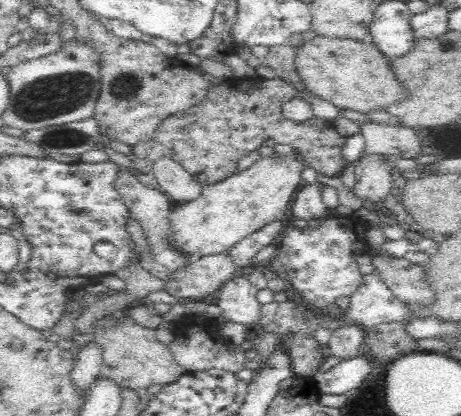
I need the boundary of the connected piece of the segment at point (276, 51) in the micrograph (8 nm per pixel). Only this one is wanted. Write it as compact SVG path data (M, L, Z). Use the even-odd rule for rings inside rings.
M288 43L268 47L267 54L261 58L261 65L274 69L277 77L302 90L293 63L294 48L295 44Z

